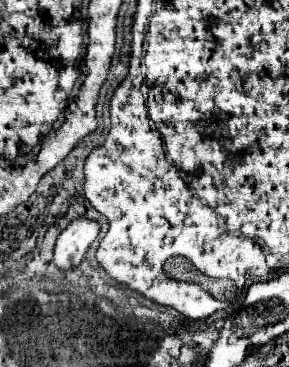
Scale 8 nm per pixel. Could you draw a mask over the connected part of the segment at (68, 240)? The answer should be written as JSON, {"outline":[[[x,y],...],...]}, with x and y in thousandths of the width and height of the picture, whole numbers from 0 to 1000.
{"outline":[[[298,591],[256,597],[194,651],[194,673],[187,673],[194,728],[235,738],[249,733],[249,722],[277,722],[298,678],[339,646],[339,629],[346,619],[332,602],[311,602]]]}

